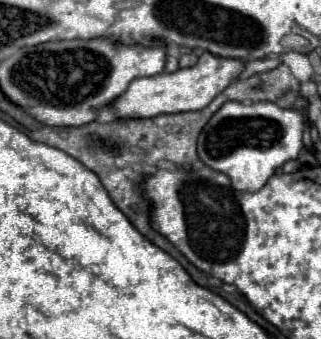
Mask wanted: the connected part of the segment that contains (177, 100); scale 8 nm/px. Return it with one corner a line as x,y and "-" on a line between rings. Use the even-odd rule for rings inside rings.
202,52
192,68
180,68
174,74
158,74
152,78
134,80
126,94
114,100
112,112
116,118
152,118
158,114
176,114
188,110
202,110
214,96
218,96
234,78
244,70
244,60
222,58
210,52

